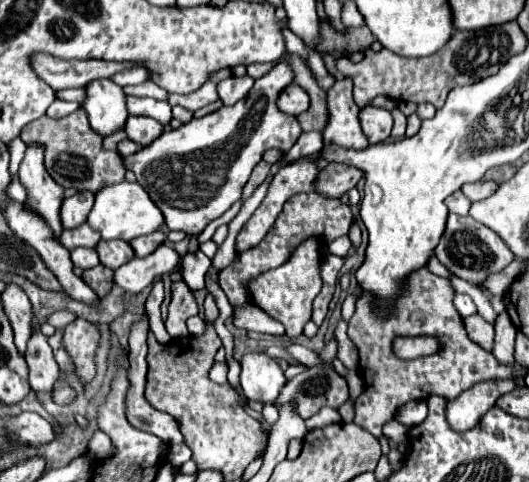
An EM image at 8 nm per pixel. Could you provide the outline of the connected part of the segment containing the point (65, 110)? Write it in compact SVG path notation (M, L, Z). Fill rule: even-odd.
M54 100L50 106L48 106L48 110L46 110L46 114L48 114L48 118L52 118L52 120L60 120L60 118L64 118L64 116L70 116L74 110L78 110L80 108L80 104L76 104L76 102L64 102L64 100Z

